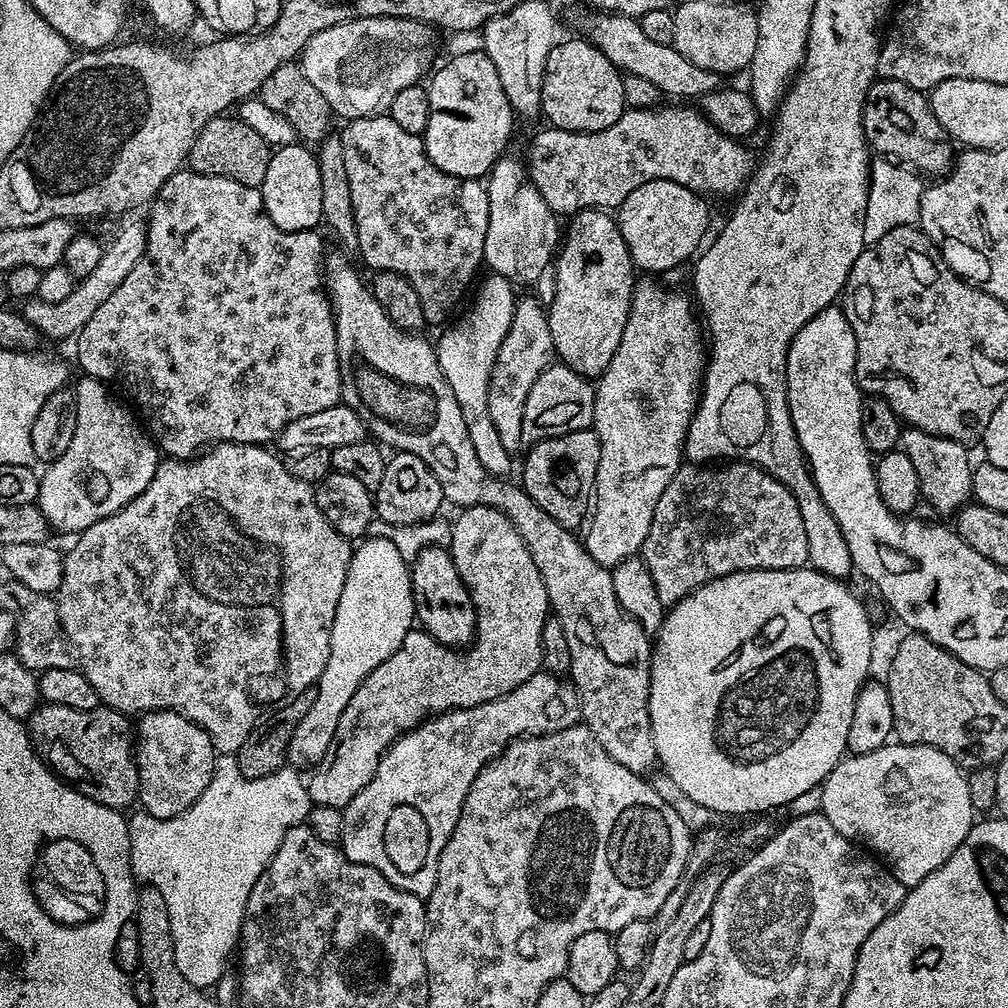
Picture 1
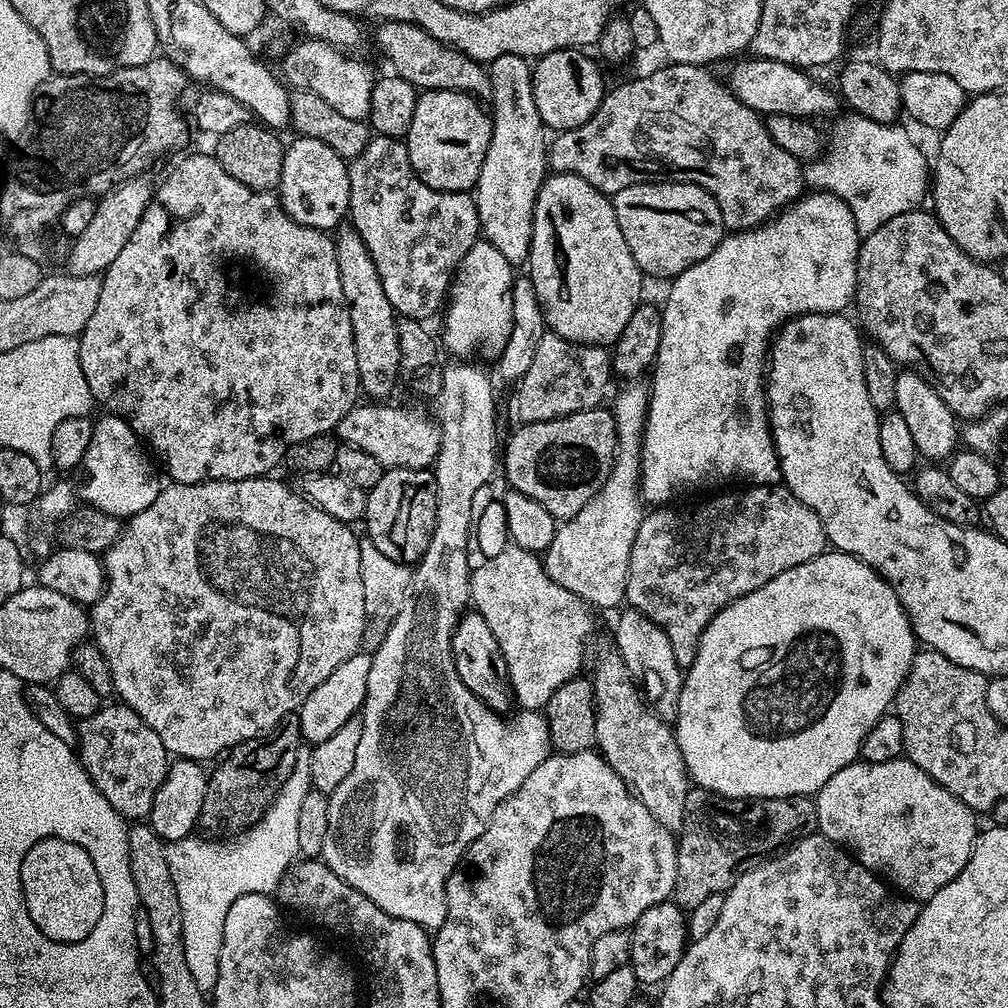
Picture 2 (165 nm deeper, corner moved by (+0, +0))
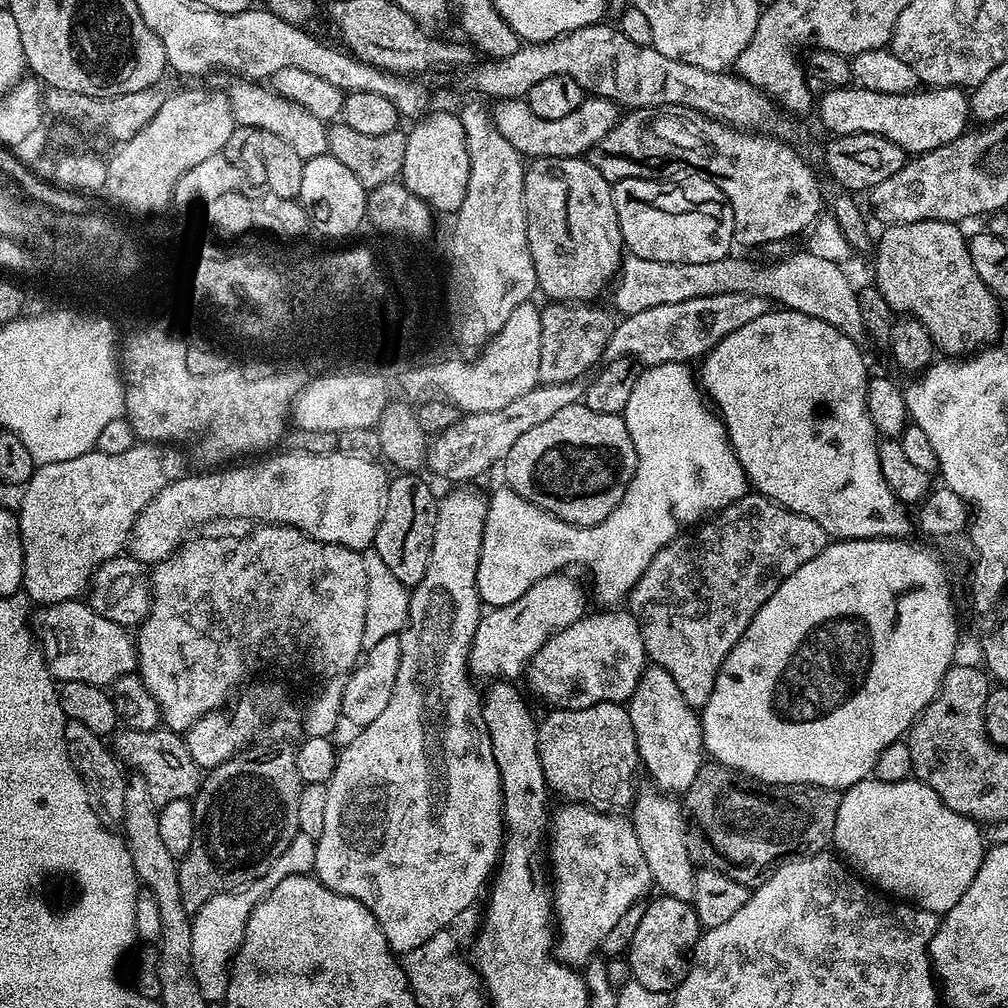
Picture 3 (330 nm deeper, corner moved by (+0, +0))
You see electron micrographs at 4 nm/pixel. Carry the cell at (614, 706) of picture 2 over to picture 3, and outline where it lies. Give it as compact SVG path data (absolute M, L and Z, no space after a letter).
M659 790L651 791L637 791L630 809L630 819L638 834L638 846L642 846L646 866L650 866L653 885L657 889L660 887L659 891L665 896L690 902L694 898L698 868L688 852L689 829L681 801Z

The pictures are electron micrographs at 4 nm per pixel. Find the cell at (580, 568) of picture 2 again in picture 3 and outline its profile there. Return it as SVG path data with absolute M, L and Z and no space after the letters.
M557 574L555 576L547 576L542 580L542 582L534 582L534 586L530 586L530 590L526 590L526 594L522 594L522 598L518 598L518 602L510 602L506 606L502 606L501 608L493 608L491 610L485 611L483 615L481 615L478 626L476 627L476 633L472 639L472 647L467 649L466 652L466 667L469 673L475 677L475 679L477 676L477 678L480 680L486 680L485 682L497 682L503 680L512 682L517 679L515 676L523 677L528 667L528 663L534 658L534 654L538 654L538 650L541 648L541 646L543 646L544 643L547 642L555 632L560 632L566 626L570 626L574 622L578 622L584 617L586 614L586 608L584 608L584 596L586 600L585 589L583 592L583 590L580 589L579 586L576 585L575 582L572 581L568 576L571 575Z

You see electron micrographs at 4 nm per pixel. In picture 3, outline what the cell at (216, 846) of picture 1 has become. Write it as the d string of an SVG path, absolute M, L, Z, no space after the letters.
M296 833L294 842L290 842L290 846L286 846L286 850L280 859L264 873L262 878L258 878L253 884L247 888L239 889L235 892L223 892L214 898L210 898L202 907L191 917L192 937L190 938L190 950L192 951L192 968L194 970L194 978L198 982L198 990L202 990L202 998L209 1002L223 1001L226 994L226 986L228 985L228 974L232 967L232 962L236 958L236 952L240 949L240 943L244 941L244 931L246 930L246 922L250 918L250 914L254 910L254 906L266 894L270 894L270 890L274 890L274 886L278 886L278 882L282 882L284 876L306 876L309 875L316 867L316 841L306 838L306 834Z

